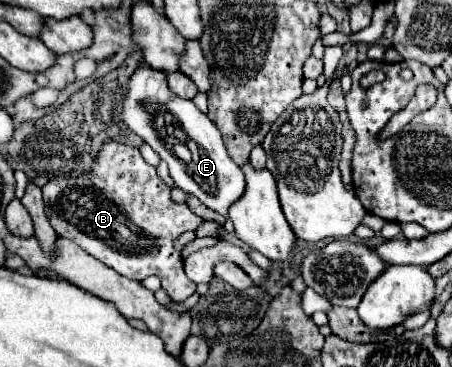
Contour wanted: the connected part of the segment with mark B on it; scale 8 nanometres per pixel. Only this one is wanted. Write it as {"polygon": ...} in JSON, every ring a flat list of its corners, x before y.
{"polygon":[[107,142,101,148,101,154,95,160,93,170,89,174,83,174,79,178,69,178,69,180,63,180,63,178,49,180,43,186,43,200,45,200,47,218,53,230,61,238,73,240,79,248,83,248,87,254,91,254,105,266,113,268,117,274,139,282,145,280,147,276,159,276,163,288,167,290,173,302,183,302,195,292,195,284,187,280,183,270,183,260,175,252,173,240,187,230,199,228,203,220,195,216,185,202,183,204,173,202,171,188,157,176,155,168,143,160,137,148,131,148,119,142]]}

